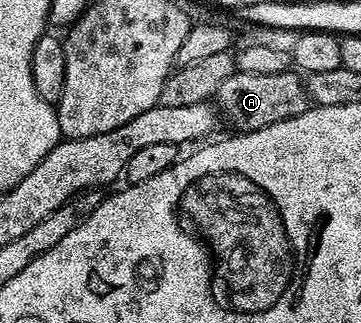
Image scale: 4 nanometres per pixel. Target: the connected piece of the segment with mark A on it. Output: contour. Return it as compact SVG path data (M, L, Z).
M236 70L229 81L221 85L217 96L218 110L235 126L232 128L240 132L256 131L265 125L297 117L305 113L308 106L306 82L294 70L285 73L245 73Z

